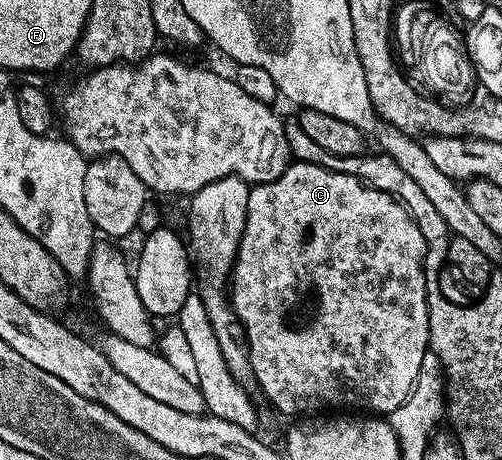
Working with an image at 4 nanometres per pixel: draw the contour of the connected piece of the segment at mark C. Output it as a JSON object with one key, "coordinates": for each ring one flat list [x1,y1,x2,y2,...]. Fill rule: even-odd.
{"coordinates":[[292,161,288,163,285,173,281,173,281,177,251,187,245,233,241,237,235,267,229,276,231,307,247,338,247,359,251,362,251,371,264,395,281,414,307,417,310,411,356,407,359,413,378,413,387,417,407,400,417,381,417,373,421,373,421,361,425,361,425,353,431,342,424,267,426,249,427,242,407,208,389,193,367,186,364,180,355,175,330,171,321,165]]}

